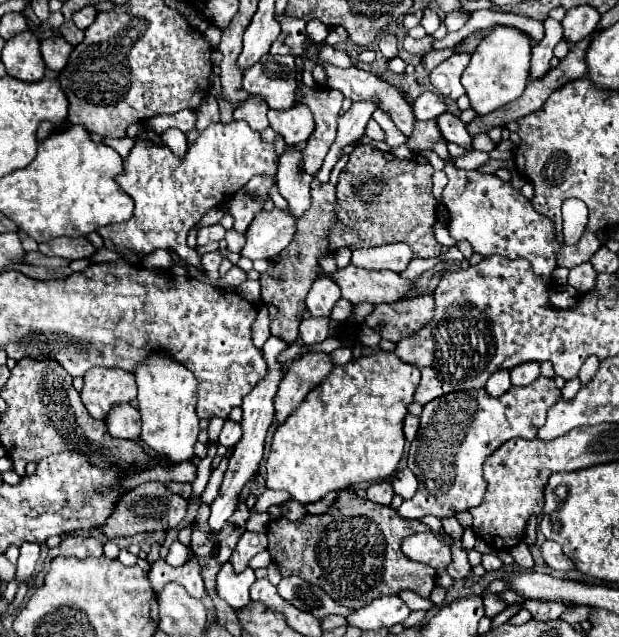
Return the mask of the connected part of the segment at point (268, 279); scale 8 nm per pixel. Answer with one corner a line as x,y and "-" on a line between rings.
330,182
312,188
312,204
308,212
304,212
302,218
298,218
298,232
294,240
288,244
288,248
284,248
278,256
270,260
268,270
262,272
260,276
262,302
270,312
270,334
284,340
288,346
294,344
298,338
298,326
306,310
304,298
312,282
318,278
318,270
320,270
318,256
330,254
326,232
334,224
334,204
336,204
336,196
334,196
334,186

